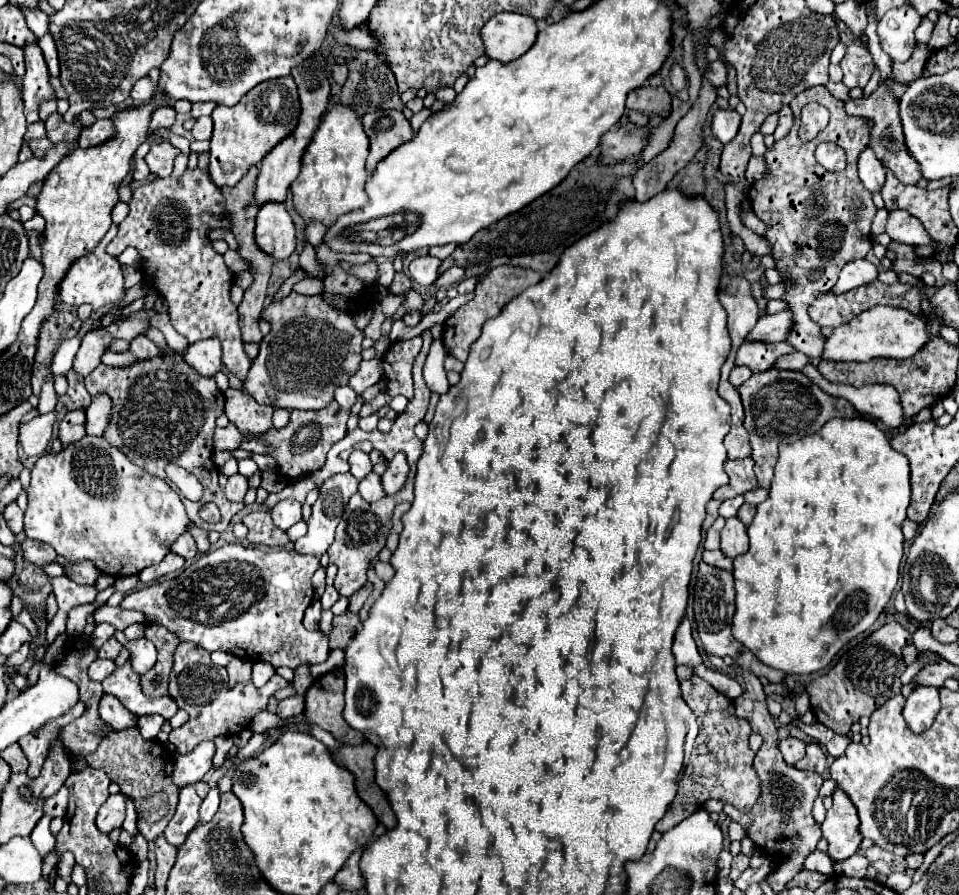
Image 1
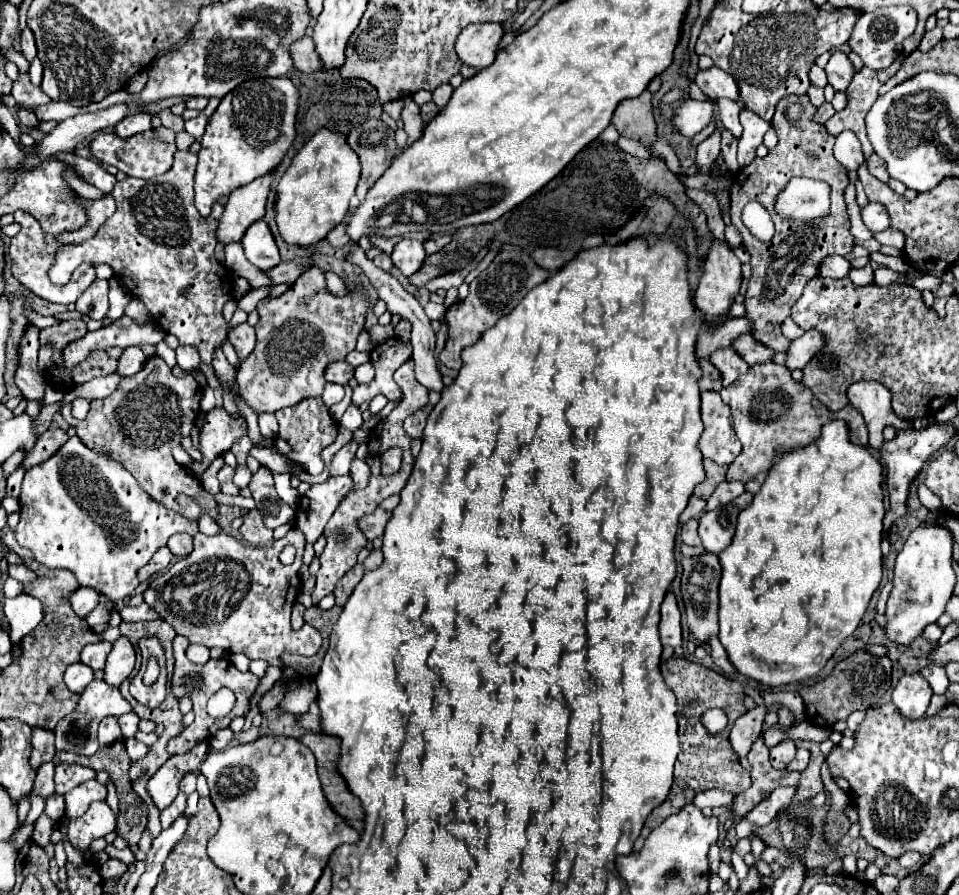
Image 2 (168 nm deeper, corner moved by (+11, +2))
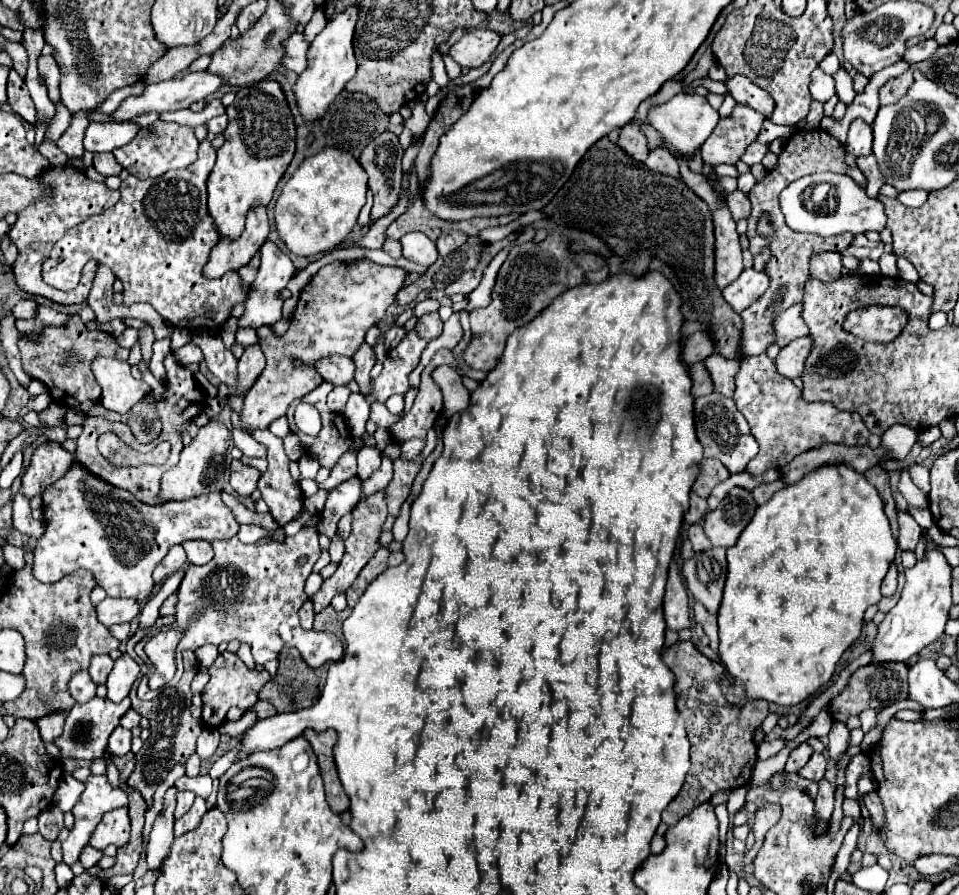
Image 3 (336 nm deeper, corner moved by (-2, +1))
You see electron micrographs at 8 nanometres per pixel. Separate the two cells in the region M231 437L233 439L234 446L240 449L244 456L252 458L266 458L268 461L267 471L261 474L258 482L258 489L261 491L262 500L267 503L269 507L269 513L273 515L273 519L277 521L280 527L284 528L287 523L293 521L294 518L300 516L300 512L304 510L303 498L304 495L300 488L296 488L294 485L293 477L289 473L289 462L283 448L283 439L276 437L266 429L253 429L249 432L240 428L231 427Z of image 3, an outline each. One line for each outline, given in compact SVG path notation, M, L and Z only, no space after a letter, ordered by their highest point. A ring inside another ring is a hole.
M231 427L231 437L233 439L234 446L240 449L244 456L252 458L266 458L267 449L265 445L261 445L255 441L248 431L240 428Z
M255 428L248 433L251 434L251 437L253 437L255 441L259 442L261 445L265 445L267 449L266 459L268 461L268 467L267 471L261 474L258 482L258 489L261 491L262 500L267 503L266 505L269 507L269 513L273 515L273 519L277 521L277 524L284 528L287 523L293 521L294 518L298 518L300 512L304 510L304 495L302 491L300 491L300 488L295 487L293 477L291 477L289 473L290 460L287 458L285 449L283 448L283 439L273 435L273 433L268 431L268 428Z

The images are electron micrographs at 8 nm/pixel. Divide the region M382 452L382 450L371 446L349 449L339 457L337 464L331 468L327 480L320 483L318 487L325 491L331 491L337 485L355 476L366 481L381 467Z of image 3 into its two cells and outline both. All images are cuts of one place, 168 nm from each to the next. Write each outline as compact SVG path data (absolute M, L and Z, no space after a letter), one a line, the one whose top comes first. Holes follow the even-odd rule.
M363 446L360 449L360 454L357 454L357 476L362 481L366 481L375 474L377 469L382 465L382 450L371 447Z
M349 449L346 453L343 453L339 457L337 464L331 468L331 473L327 480L320 483L318 487L325 491L331 491L337 485L357 476L357 454L360 454L360 449Z

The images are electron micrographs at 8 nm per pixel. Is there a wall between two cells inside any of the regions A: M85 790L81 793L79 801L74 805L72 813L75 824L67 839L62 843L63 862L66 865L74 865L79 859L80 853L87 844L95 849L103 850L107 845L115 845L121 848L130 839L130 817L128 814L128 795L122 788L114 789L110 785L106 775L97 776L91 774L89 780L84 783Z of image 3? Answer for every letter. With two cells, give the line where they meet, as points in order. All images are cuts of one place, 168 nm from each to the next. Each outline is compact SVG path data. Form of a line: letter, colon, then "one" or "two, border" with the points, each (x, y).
A: two, border (127, 808), (122, 806), (106, 811), (90, 833), (89, 843)

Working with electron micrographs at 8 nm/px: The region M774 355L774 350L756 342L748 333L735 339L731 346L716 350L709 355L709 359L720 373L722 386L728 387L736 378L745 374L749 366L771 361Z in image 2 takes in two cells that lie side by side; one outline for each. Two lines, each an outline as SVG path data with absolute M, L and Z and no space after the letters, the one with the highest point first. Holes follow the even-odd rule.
M751 333L742 334L739 338L732 342L731 346L733 352L743 358L748 366L753 366L758 363L771 361L775 355L774 350L769 349L751 336Z
M729 347L716 350L709 355L709 359L719 371L723 387L728 387L729 384L736 381L736 378L748 371L748 364Z

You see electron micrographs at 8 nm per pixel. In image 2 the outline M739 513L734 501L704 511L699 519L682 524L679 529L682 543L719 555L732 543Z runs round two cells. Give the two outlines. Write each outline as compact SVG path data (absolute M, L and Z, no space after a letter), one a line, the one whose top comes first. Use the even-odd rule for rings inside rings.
M734 501L704 511L698 519L698 534L705 552L719 555L732 543L739 513Z
M691 519L679 529L681 541L683 544L693 547L701 547L701 539L698 534L698 519Z

